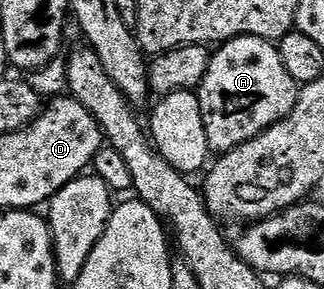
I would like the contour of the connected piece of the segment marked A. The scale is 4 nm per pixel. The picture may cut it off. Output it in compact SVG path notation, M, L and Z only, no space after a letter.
M232 37L218 49L221 50L209 58L207 75L203 75L203 83L196 94L203 115L203 127L207 131L207 143L214 154L220 155L229 153L236 145L255 139L282 121L297 105L299 86L295 79L291 79L287 67L283 67L283 59L279 59L279 51L274 42L264 41L261 37Z

